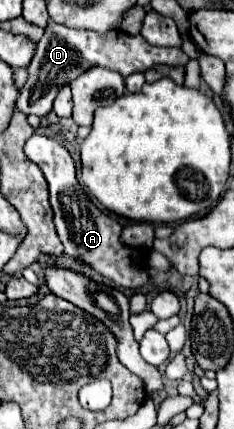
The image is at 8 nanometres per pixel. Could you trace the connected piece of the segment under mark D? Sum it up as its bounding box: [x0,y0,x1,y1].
[17,21,189,117]

